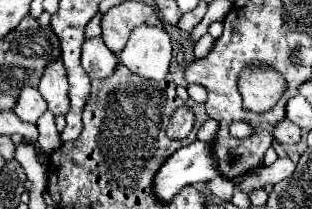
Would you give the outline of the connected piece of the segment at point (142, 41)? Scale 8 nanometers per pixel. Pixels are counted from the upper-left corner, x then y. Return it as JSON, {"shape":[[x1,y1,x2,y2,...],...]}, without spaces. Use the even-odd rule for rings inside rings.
{"shape":[[137,27,121,51,121,63,133,73,163,81,173,57,171,37,163,27]]}

